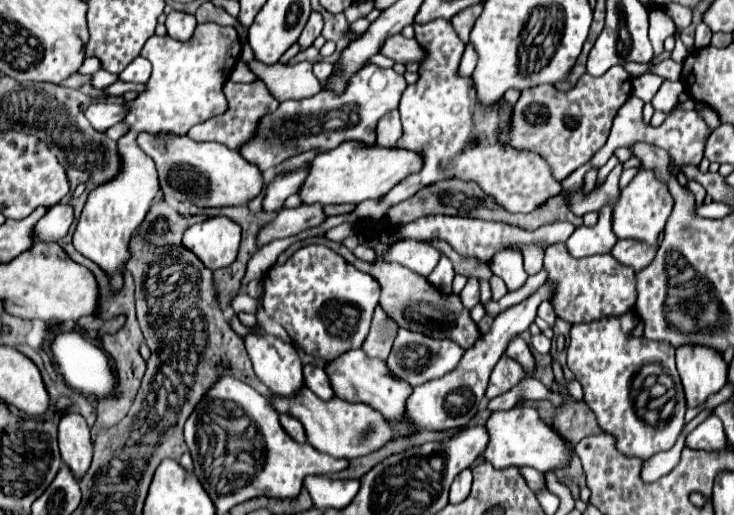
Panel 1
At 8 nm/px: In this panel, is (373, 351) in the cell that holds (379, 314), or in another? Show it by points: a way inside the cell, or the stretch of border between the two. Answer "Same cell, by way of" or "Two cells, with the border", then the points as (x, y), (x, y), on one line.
Same cell, by way of (381, 333)

